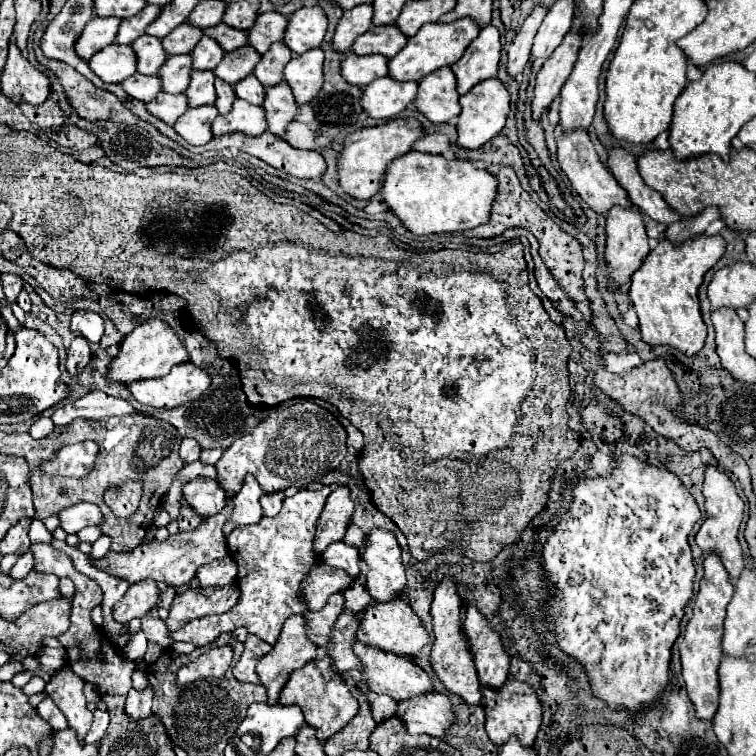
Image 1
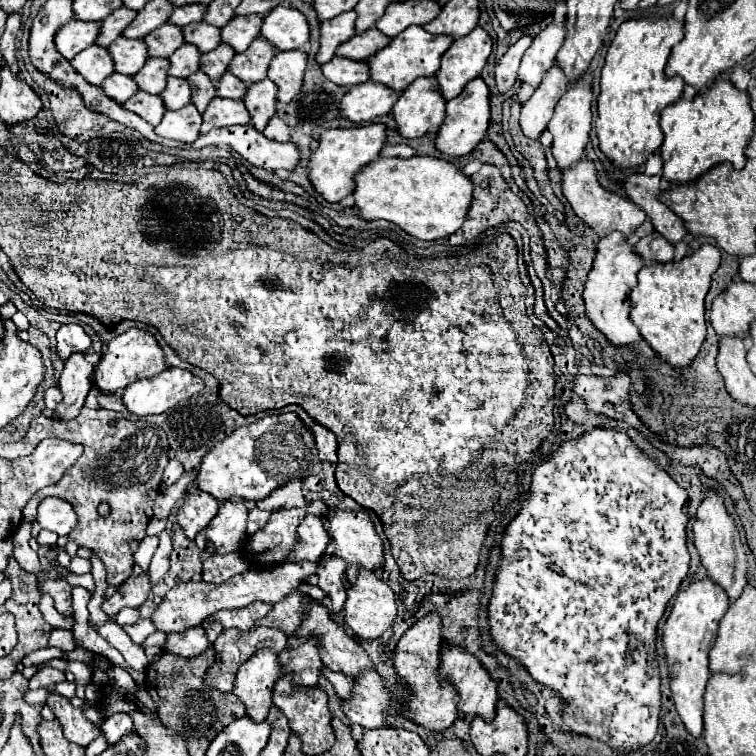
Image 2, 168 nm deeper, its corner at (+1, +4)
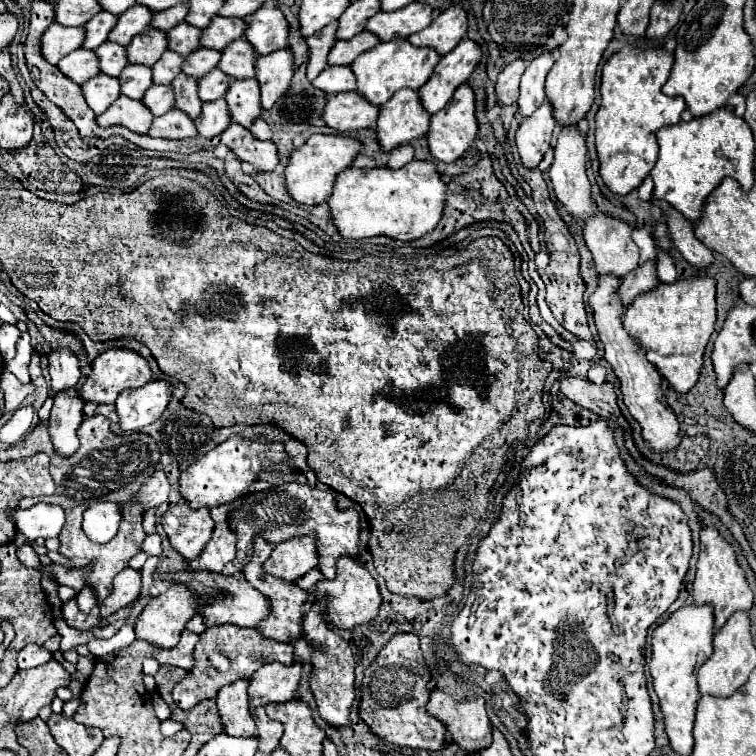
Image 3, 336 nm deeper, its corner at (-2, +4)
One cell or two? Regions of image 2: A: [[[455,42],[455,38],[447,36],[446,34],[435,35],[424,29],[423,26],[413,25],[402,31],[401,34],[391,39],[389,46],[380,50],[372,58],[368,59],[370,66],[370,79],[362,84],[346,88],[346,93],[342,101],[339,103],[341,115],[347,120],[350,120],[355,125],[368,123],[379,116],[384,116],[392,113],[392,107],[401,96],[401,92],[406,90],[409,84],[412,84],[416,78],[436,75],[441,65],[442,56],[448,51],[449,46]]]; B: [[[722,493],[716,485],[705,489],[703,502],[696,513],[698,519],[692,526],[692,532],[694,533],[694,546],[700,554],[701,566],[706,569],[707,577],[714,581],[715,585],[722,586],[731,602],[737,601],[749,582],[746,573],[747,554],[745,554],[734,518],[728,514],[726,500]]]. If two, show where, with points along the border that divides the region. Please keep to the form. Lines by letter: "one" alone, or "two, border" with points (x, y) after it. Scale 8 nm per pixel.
A: two, border (370, 80), (381, 82), (400, 93)
B: one

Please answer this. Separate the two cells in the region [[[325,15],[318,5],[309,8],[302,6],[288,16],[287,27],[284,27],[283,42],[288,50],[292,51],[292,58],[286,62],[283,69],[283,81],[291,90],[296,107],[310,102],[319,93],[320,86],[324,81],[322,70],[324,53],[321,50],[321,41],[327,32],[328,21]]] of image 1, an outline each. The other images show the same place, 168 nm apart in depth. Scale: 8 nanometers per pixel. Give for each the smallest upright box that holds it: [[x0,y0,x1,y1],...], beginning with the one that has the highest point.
[[283,6,328,55],[283,47,324,107]]

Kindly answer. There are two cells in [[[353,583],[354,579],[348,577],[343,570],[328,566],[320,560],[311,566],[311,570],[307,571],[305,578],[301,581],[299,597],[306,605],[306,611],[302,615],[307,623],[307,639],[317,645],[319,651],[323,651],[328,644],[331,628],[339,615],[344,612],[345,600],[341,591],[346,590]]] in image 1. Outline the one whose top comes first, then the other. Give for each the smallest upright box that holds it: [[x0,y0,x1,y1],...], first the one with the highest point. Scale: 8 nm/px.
[[299,561,354,611],[302,594,345,651]]

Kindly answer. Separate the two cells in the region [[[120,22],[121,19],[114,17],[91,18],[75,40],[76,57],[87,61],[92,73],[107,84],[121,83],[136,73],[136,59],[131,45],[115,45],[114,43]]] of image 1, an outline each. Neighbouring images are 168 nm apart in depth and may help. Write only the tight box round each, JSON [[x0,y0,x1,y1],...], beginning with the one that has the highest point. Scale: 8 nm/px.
[[75,17,121,61],[87,45,136,84]]

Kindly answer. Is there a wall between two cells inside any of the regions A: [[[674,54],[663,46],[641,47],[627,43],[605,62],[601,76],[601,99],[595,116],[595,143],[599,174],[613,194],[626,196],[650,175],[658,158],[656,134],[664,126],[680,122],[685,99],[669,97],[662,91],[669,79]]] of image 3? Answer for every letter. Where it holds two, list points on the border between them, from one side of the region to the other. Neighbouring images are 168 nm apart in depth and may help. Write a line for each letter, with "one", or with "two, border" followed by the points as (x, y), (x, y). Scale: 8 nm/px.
A: one

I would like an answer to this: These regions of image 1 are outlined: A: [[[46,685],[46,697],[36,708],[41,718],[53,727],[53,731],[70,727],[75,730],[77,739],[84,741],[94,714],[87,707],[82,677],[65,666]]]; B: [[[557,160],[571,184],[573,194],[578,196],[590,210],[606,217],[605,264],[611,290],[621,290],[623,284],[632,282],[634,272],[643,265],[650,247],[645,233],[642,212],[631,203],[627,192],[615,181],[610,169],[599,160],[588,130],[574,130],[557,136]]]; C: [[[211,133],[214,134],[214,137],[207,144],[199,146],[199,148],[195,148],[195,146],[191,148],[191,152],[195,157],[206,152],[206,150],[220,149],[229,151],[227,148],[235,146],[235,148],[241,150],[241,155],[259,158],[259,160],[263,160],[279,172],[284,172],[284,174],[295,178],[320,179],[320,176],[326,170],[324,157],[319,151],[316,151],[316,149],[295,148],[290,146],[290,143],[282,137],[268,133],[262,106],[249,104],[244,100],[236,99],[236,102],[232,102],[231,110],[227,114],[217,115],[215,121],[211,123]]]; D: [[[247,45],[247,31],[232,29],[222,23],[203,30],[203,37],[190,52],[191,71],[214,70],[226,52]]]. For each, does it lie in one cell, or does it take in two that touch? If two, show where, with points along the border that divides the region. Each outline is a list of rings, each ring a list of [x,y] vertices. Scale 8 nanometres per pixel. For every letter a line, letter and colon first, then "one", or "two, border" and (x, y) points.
A: two, border (46, 697), (63, 714), (68, 726)
B: two, border (634, 205), (630, 208), (621, 208), (615, 205), (605, 216)
C: two, border (266, 131), (255, 135), (232, 131), (214, 136)
D: two, border (203, 37), (211, 38), (225, 52)

